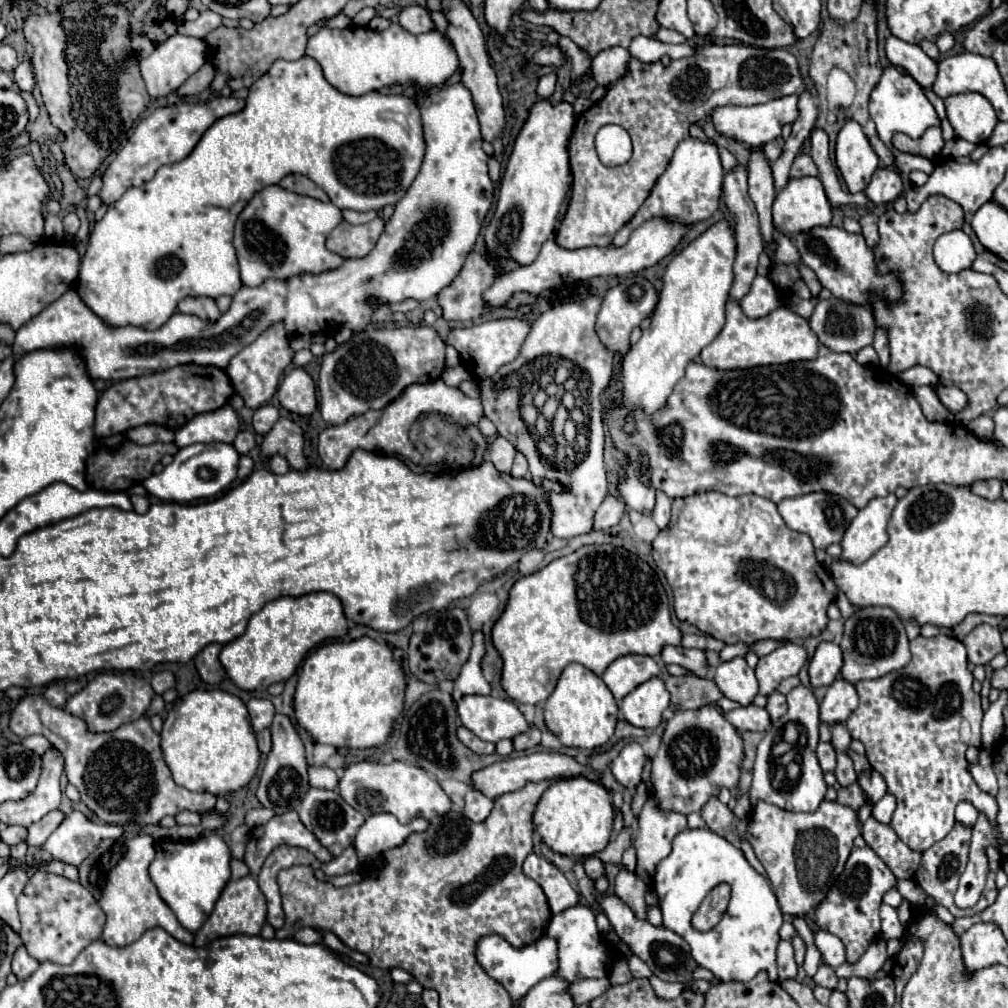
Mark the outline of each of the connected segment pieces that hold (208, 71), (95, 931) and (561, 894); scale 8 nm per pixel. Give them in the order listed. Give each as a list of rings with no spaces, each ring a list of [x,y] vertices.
[[[206,63],[202,69],[198,69],[198,73],[194,73],[194,75],[178,89],[178,93],[180,93],[180,95],[186,95],[186,97],[198,95],[198,93],[202,93],[202,91],[212,83],[214,75],[216,75],[214,67],[212,67],[210,63]]]
[[[38,869],[30,877],[28,885],[18,897],[18,913],[22,919],[22,943],[40,963],[72,963],[82,949],[100,939],[106,921],[106,915],[88,889],[66,877],[46,873],[44,869]]]
[[[530,853],[524,861],[524,875],[534,879],[544,889],[554,915],[578,905],[578,893],[572,889],[564,873],[544,857]]]

